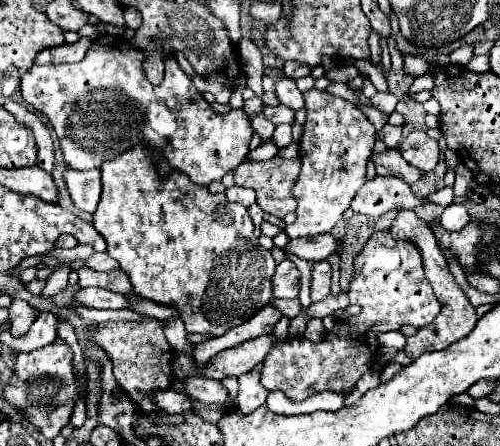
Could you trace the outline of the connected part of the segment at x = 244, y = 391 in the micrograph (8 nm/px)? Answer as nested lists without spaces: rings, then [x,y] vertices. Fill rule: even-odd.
[[[251,370],[239,376],[239,410],[243,414],[251,414],[255,408],[265,404],[267,390],[259,384],[259,370]]]

